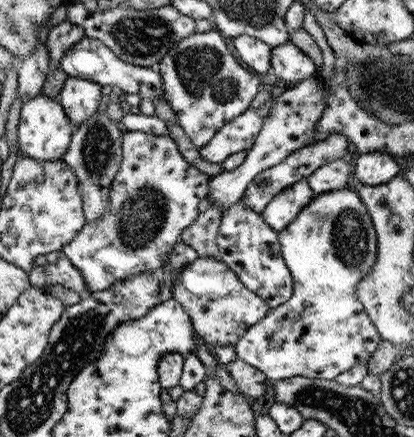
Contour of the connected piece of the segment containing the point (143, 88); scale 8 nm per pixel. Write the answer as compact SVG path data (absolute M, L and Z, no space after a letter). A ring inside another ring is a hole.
M87 35L61 57L59 68L63 69L69 77L81 77L81 79L93 81L101 86L109 85L119 91L138 94L141 99L159 98L159 100L165 101L163 81L161 81L159 70L129 64L114 56L113 52L109 51L109 48L106 48L100 40L89 38Z

